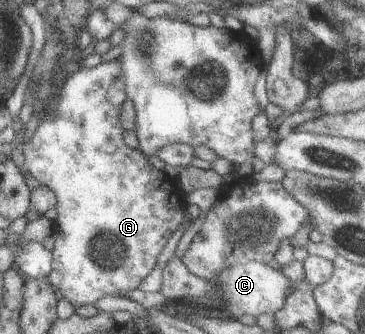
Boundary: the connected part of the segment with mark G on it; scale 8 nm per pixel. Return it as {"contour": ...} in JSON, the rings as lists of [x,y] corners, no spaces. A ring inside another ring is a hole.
{"contour":[[[115,59],[105,62],[99,62],[97,65],[87,69],[77,70],[72,73],[61,91],[59,91],[59,97],[55,101],[55,111],[51,117],[45,117],[41,123],[35,129],[33,137],[23,143],[21,149],[21,155],[23,155],[23,161],[21,161],[21,169],[25,169],[27,175],[31,175],[31,178],[35,180],[39,186],[45,185],[47,189],[53,191],[56,197],[55,220],[50,223],[51,235],[54,239],[54,246],[52,248],[52,263],[51,269],[47,274],[47,285],[53,289],[53,291],[60,291],[62,297],[65,297],[74,308],[83,308],[84,306],[93,306],[95,301],[99,301],[101,297],[107,297],[107,295],[119,295],[119,297],[125,297],[127,291],[138,287],[139,283],[151,273],[153,267],[156,265],[157,255],[161,253],[161,249],[167,243],[167,239],[175,232],[175,229],[183,222],[183,205],[182,193],[174,186],[174,182],[171,177],[166,175],[163,171],[158,171],[141,155],[138,149],[130,148],[125,145],[123,137],[121,137],[122,124],[121,124],[121,104],[125,100],[126,95],[124,91],[123,79],[119,75],[119,63]]]}

